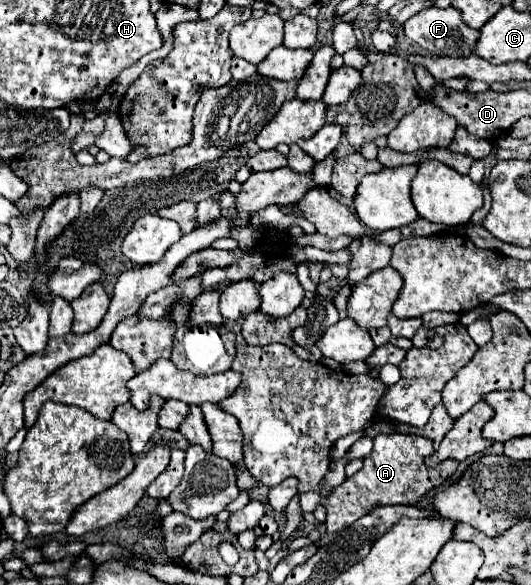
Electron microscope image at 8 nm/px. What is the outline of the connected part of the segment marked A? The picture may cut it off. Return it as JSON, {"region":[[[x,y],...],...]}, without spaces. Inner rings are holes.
{"region":[[[390,433],[390,435],[378,435],[374,437],[374,449],[368,457],[364,457],[362,469],[348,477],[342,485],[334,487],[330,495],[322,495],[320,491],[300,493],[300,507],[302,511],[314,511],[318,505],[326,509],[326,531],[338,533],[346,527],[350,527],[354,521],[370,513],[378,505],[412,505],[418,503],[418,499],[428,493],[430,489],[438,487],[444,479],[448,479],[458,463],[454,459],[442,461],[442,465],[426,467],[424,457],[428,457],[434,451],[432,441],[420,435],[402,435],[402,433]]]}

